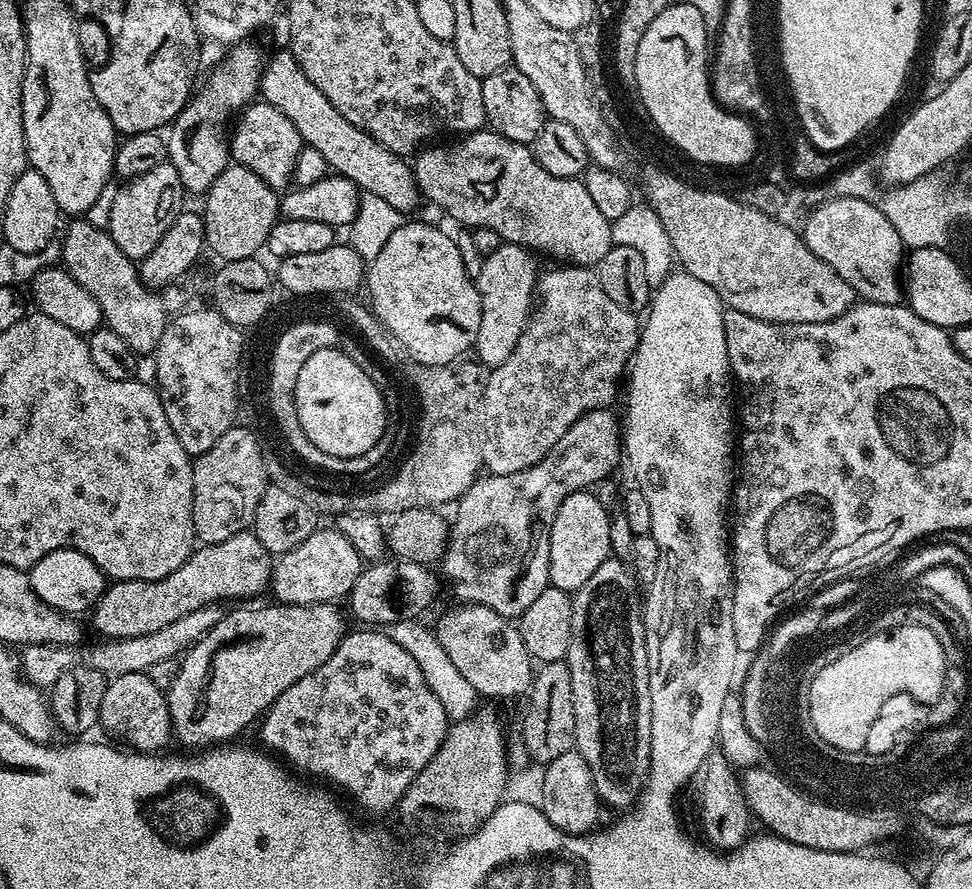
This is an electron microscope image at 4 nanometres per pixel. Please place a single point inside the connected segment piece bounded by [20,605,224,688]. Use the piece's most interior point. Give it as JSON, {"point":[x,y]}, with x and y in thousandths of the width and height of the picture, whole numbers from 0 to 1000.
{"point":[43,747]}

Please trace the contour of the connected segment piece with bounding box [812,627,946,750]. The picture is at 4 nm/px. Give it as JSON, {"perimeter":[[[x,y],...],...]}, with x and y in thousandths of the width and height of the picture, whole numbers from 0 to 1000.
{"perimeter":[[[939,705],[888,724],[838,764],[835,773],[838,819],[844,819],[855,837],[865,837],[870,844],[887,844],[891,828],[899,822],[897,813],[906,809],[902,798],[912,785],[930,782],[955,793],[966,785],[973,755],[971,731],[972,726],[961,713]]]}

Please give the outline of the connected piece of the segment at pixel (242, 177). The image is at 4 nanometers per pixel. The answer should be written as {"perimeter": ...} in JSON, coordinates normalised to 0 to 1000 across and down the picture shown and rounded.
{"perimeter":[[[242,182],[220,200],[209,225],[210,273],[215,285],[227,288],[225,291],[230,295],[260,291],[263,282],[275,276],[278,259],[289,246],[285,213],[270,205],[261,191]]]}

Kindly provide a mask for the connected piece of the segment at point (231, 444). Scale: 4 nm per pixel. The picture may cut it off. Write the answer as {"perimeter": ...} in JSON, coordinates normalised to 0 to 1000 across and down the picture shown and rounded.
{"perimeter":[[[240,479],[206,513],[198,524],[200,596],[207,613],[233,610],[262,586],[265,565],[278,548],[277,523],[272,520],[267,495],[255,479]]]}

